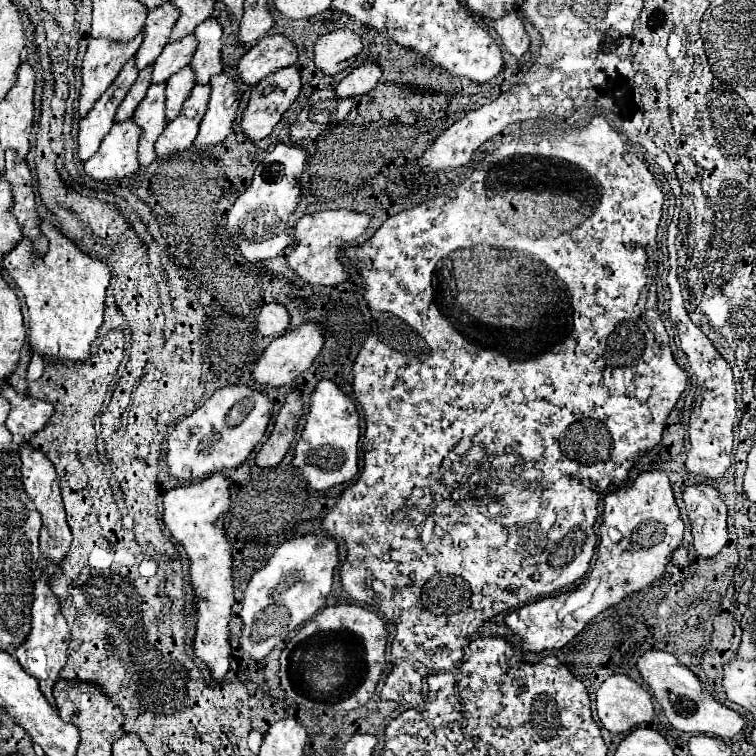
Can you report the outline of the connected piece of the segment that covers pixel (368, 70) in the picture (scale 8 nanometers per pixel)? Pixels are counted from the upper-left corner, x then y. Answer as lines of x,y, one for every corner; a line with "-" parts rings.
367,62
359,68
355,68
349,76
345,76
337,86
335,86
335,96
341,98
353,98
353,96
363,96
369,90
375,88
375,84
381,78
381,70
377,64

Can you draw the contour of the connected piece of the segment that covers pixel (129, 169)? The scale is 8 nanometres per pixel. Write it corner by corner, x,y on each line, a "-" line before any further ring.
133,120
113,124
109,134
103,138
99,150
85,162
87,176
111,182
133,176
139,168
137,142
141,128

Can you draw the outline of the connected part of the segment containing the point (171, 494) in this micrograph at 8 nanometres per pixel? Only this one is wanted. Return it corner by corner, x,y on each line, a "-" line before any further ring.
213,474
211,478
197,482
197,484
185,484
169,490
163,496
163,522
171,536
183,546
187,558
189,558
189,578
193,586
195,596
195,638
193,638
193,652
195,656
209,668
213,680
221,680
229,670
229,620
231,620
231,604
233,598
233,576
231,576
231,544
225,538
223,530
223,518
229,510
229,486
231,480
223,474

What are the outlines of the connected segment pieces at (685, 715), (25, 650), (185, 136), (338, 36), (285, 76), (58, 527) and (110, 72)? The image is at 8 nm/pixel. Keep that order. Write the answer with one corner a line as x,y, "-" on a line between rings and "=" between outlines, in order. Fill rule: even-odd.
665,650
645,652
637,660
637,670
641,672
641,678
645,680
645,684
651,688
655,700
661,704
667,720
677,730
683,730
689,734
717,736
723,740
731,740
743,730
743,726
745,726
743,716
731,708
723,706
721,702
717,702
707,692
705,684
685,664
681,664
673,654
669,654
=
41,576
39,584
35,586
35,602
31,608
31,632
29,632
27,640
17,648
17,660
21,662
21,666
25,668
27,674
31,674
39,680
41,692
51,700
51,706
55,706
55,698
53,698
51,690
53,690
55,682
59,680
59,672
63,670
63,666
67,662
69,640
71,640
69,628
67,628
67,622
59,610
59,602
51,594
45,576
=
209,84
195,86
191,96
185,100
181,114
165,126
163,134
155,142
155,154
159,158
191,148
199,130
199,122
207,110
207,100
209,100
=
335,30
315,42
315,70
323,74
337,74
351,66
351,60
361,52
363,44
351,30
=
289,66
279,70
277,74
267,76
251,90
251,98
241,118
241,132
257,142
273,130
273,126
281,120
283,112
293,104
301,88
297,66
-
271,88
269,94
263,96
263,90
=
25,442
21,444
21,474
23,474
23,486
27,496
35,502
35,508
41,514
43,526
41,526
41,554
53,562
55,566
61,566
61,562
65,560
69,548
71,548
71,530
69,524
65,520
65,508
61,502
61,492
59,492
59,476
53,468
53,464
47,460
47,456
43,456
43,452
27,446
=
137,34
131,42
125,42
125,44
117,44
105,38
89,40
87,52
83,56
83,68
81,68
83,86
81,86
81,98
79,98
79,110
77,110
79,118
87,116
93,104
117,78
125,62
135,56
137,48
141,46
141,38
143,34

